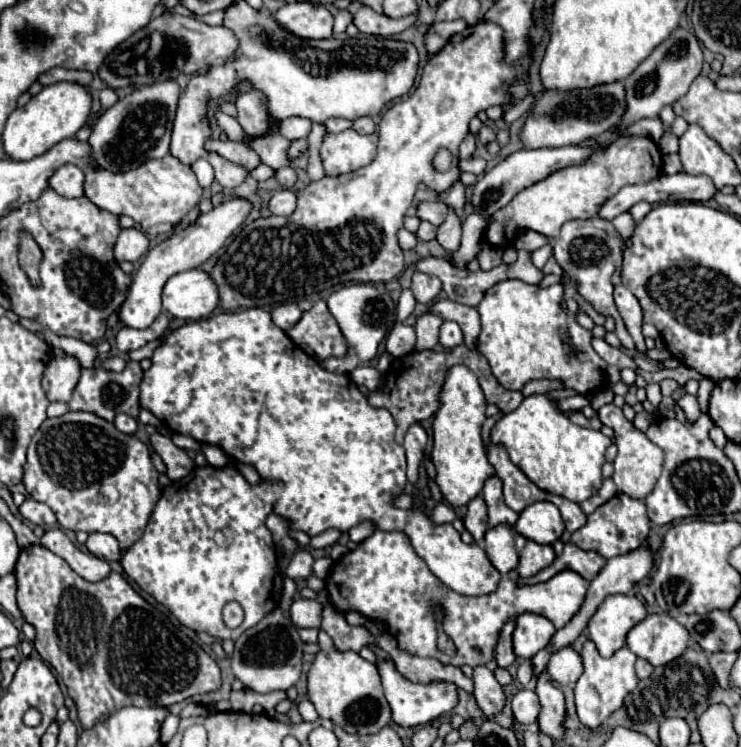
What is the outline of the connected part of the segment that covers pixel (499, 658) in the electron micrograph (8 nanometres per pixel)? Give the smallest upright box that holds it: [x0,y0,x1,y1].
[495,623,515,669]

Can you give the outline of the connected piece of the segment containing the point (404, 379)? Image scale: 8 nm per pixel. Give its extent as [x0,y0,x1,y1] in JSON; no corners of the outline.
[369,345,525,443]

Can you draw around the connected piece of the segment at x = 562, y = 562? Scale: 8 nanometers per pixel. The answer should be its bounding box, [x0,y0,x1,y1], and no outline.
[519,543,607,583]

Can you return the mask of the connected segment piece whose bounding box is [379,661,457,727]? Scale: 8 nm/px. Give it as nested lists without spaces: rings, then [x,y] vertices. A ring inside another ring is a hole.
[[[393,661],[379,663],[379,675],[381,675],[385,699],[391,707],[391,713],[393,713],[393,721],[401,727],[423,725],[427,721],[437,719],[443,713],[449,713],[457,705],[457,687],[451,685],[451,683],[429,683],[429,685],[411,683],[395,669]]]

